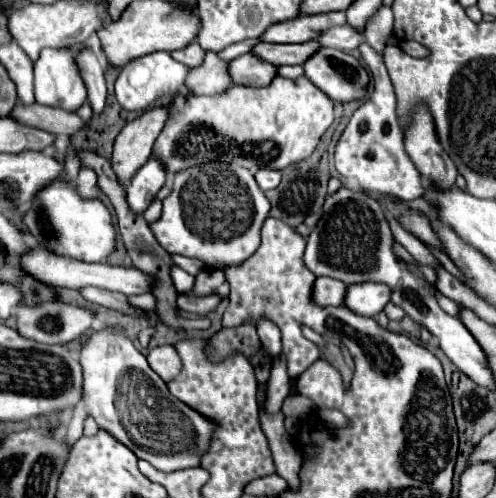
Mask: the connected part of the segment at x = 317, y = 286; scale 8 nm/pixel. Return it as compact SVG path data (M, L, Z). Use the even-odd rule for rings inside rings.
M318 277L312 287L312 303L318 307L336 307L344 301L346 285L332 277Z

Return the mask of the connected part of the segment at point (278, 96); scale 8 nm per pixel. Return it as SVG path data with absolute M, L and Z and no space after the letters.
M276 75L266 87L232 85L218 95L184 95L184 103L172 103L168 107L168 119L164 131L154 143L156 157L164 163L168 175L176 175L188 167L204 165L208 161L234 163L256 173L258 169L284 169L314 153L320 137L334 121L334 101L324 95L304 75L298 79L286 79Z

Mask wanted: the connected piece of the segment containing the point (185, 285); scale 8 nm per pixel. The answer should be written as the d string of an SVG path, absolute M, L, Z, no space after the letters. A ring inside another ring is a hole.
M176 265L170 267L170 277L172 277L172 281L174 281L178 293L186 293L186 291L194 285L194 277L192 277L190 273L186 273L184 269L176 267Z

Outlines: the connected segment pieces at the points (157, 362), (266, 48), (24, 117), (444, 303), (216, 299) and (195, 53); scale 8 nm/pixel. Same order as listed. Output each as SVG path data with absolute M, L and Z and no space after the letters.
M162 345L162 347L156 347L148 353L148 363L150 367L168 383L172 381L180 369L182 369L182 359L180 355L176 353L174 345Z
M306 41L298 45L274 45L274 43L256 43L250 55L268 61L272 65L302 65L312 51L320 47L316 41Z
M18 101L12 107L8 117L20 121L22 125L44 129L54 135L72 135L84 127L82 119L76 113L68 113L64 109L56 109L56 107L48 107L40 103L24 105L22 101Z
M438 293L438 303L440 303L440 307L442 307L448 315L452 315L452 317L460 319L460 307L458 307L454 301L450 301L450 299L446 299L444 295L440 295L440 293Z
M178 295L178 309L188 311L188 313L196 313L196 315L208 315L218 307L220 301L222 301L220 295L206 295L206 297Z
M194 41L194 43L190 43L188 47L184 47L180 51L172 51L172 55L174 55L176 61L186 63L188 67L200 67L202 61L204 61L204 57L206 57L206 51Z

